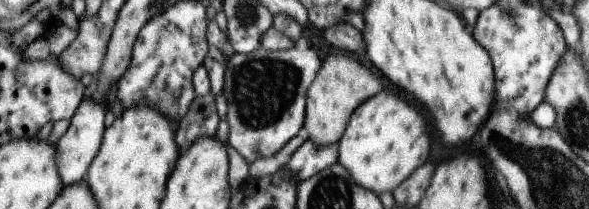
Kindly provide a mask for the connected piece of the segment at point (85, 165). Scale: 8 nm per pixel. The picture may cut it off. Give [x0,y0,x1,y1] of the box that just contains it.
[56,98,109,185]

